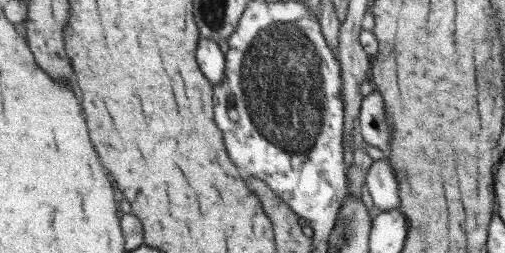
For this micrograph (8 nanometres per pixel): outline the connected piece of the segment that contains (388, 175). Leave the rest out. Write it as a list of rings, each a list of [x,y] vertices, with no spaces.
[[[388,155],[385,156],[385,159],[372,163],[366,179],[373,204],[380,212],[400,208],[401,184]]]

